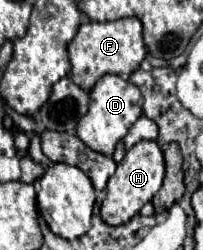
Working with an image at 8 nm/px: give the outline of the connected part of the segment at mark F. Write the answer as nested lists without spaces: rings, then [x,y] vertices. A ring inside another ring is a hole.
[[[121,18],[115,22],[87,22],[79,26],[77,36],[69,42],[69,60],[71,60],[71,80],[89,92],[95,82],[105,74],[133,74],[147,50],[141,36],[139,18]]]

